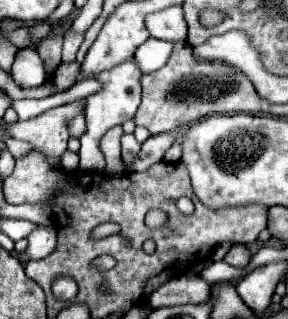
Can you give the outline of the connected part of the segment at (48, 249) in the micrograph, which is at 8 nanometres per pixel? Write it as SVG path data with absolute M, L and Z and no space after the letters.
M38 227L28 235L28 247L22 251L24 261L34 261L34 259L44 259L52 253L56 247L56 229L52 227Z

